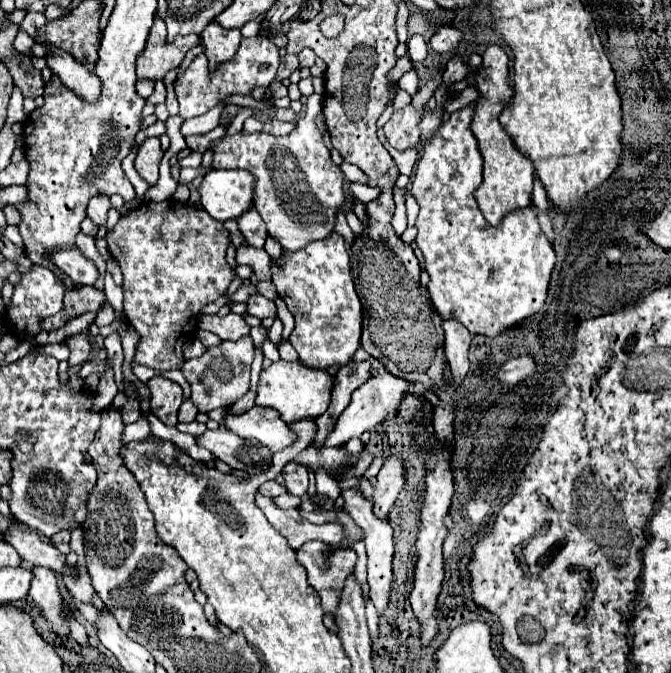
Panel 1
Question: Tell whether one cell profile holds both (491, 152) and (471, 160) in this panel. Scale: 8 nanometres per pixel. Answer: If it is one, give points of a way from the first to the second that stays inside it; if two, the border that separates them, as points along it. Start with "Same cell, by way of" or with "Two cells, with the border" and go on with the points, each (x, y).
Two cells, with the border (474, 104), (470, 128), (475, 136), (479, 153), (483, 158), (482, 183), (477, 187), (474, 196), (483, 214)

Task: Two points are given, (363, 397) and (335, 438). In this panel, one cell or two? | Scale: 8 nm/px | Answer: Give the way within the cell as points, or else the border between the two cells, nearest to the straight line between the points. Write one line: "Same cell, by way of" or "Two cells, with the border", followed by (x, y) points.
Same cell, by way of (368, 409)

